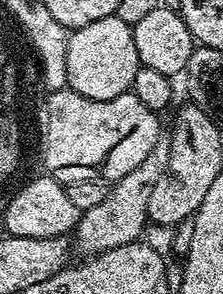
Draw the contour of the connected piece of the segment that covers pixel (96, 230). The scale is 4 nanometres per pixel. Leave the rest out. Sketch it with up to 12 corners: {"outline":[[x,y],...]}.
{"outline":[[169,141],[125,172],[101,204],[80,213],[83,256],[140,241]]}

